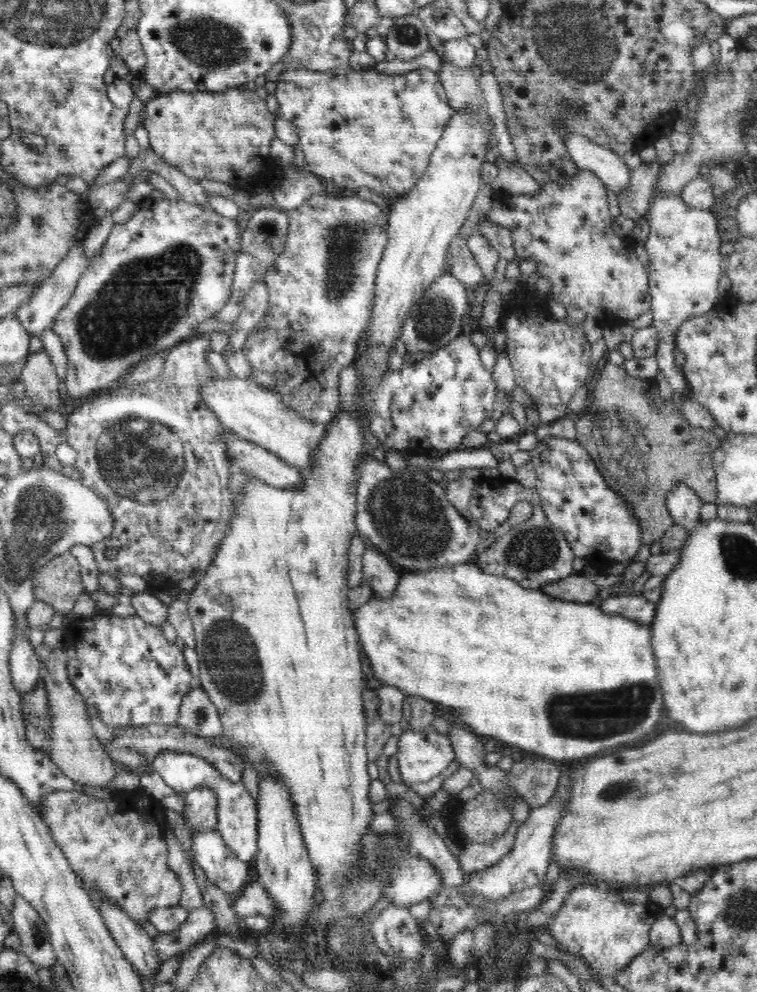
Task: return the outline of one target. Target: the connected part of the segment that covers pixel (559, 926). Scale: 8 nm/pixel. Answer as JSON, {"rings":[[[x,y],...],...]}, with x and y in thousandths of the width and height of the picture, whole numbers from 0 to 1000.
{"rings":[[[764,891],[748,903],[740,916],[725,925],[720,938],[736,948],[737,956],[769,965],[774,973],[793,984],[811,984],[818,978],[830,974],[832,969],[857,952],[860,931],[877,922],[877,916],[860,907],[853,908],[853,911],[827,910],[819,904],[819,897],[802,896],[791,891]]]}

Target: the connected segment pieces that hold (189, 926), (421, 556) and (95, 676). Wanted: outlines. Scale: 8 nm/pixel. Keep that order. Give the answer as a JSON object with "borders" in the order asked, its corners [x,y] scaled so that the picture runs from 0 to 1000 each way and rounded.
{"borders":[[[[271,911],[250,918],[248,923],[236,936],[223,941],[213,940],[202,946],[214,971],[227,964],[239,964],[252,954],[267,950],[267,947],[285,935],[284,923]]],[[[485,459],[480,464],[476,464],[473,468],[473,474],[470,474],[470,481],[473,481],[473,486],[470,486],[470,492],[468,492],[468,497],[470,497],[470,533],[476,541],[486,548],[491,550],[503,558],[507,558],[511,564],[519,569],[519,572],[527,577],[565,577],[571,573],[589,573],[594,569],[618,569],[622,567],[622,560],[630,556],[630,551],[633,545],[637,543],[634,534],[627,531],[624,525],[618,525],[613,522],[604,514],[592,506],[592,501],[588,497],[587,486],[572,486],[565,480],[564,474],[542,473],[535,474],[515,474],[510,466],[502,467],[497,462],[491,462]]],[[[148,620],[145,625],[127,621],[122,635],[95,635],[87,639],[86,660],[92,688],[111,703],[114,710],[129,715],[135,728],[151,731],[232,730],[243,702],[266,688],[251,677],[240,655],[218,644],[211,633],[190,627],[181,620],[159,623]]]]}

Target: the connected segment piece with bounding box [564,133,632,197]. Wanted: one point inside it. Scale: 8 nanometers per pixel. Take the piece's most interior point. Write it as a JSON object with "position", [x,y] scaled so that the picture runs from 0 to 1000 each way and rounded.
{"position":[811,174]}

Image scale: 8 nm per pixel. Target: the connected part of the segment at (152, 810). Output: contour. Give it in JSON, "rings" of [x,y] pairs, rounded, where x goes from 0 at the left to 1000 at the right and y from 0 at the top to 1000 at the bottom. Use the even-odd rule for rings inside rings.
{"rings":[[[186,794],[177,798],[159,798],[149,805],[157,809],[157,814],[151,821],[141,821],[137,805],[128,805],[99,795],[71,797],[57,802],[53,823],[116,901],[122,894],[132,896],[137,906],[159,912],[174,927],[188,933],[197,928],[199,917],[232,913],[239,906],[239,889],[221,870],[221,851],[217,847],[222,835],[221,816],[211,805],[193,800]]]}

